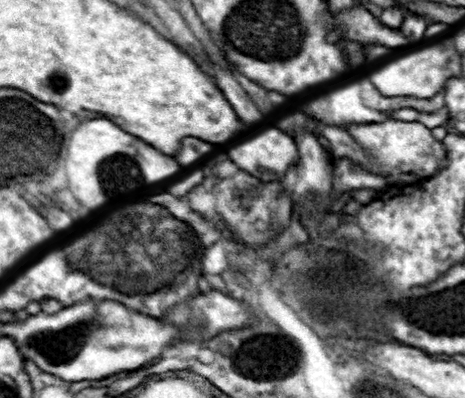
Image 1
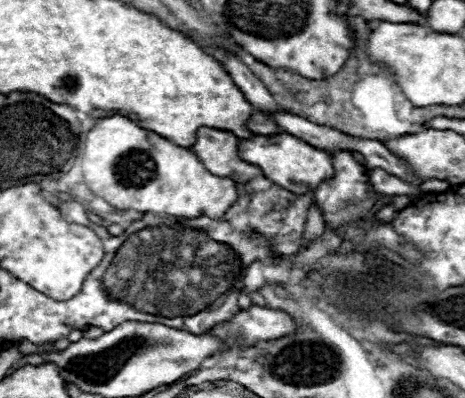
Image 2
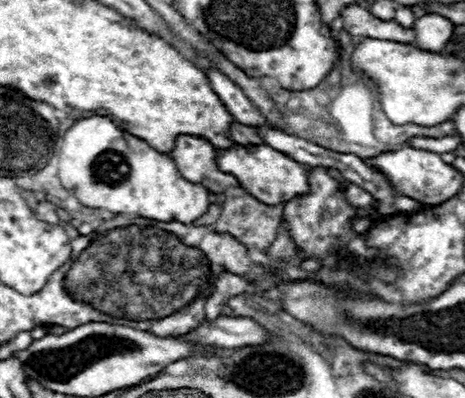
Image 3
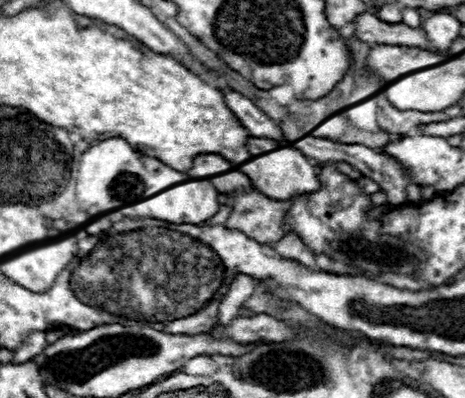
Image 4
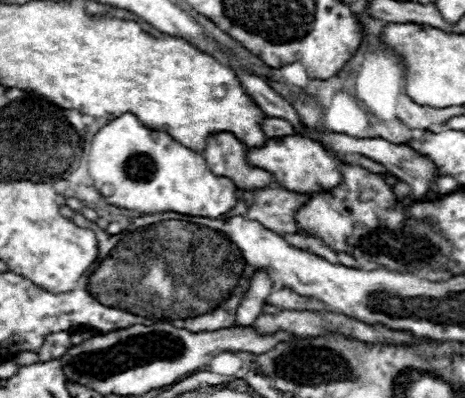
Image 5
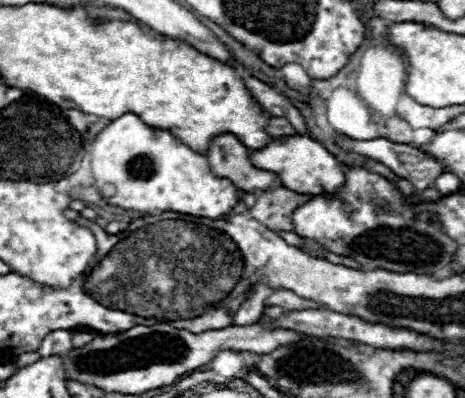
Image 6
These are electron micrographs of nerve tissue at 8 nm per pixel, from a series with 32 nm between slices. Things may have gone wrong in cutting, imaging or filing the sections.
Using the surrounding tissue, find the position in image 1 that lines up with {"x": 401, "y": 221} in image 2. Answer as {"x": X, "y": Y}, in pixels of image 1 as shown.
{"x": 367, "y": 216}

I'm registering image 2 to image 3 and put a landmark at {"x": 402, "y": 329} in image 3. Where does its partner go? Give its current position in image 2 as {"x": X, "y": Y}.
{"x": 437, "y": 310}

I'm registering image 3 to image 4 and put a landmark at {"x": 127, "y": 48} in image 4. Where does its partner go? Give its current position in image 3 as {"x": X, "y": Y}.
{"x": 119, "y": 30}

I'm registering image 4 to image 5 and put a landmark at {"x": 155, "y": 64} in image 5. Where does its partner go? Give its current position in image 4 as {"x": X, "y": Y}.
{"x": 146, "y": 85}

